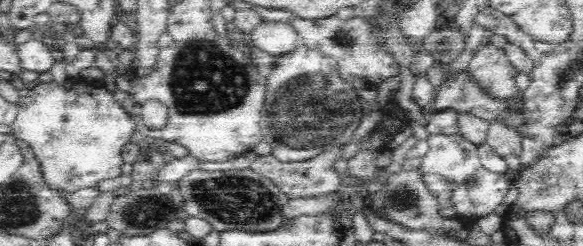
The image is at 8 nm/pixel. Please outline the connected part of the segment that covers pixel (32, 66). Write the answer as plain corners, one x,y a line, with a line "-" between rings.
39,36
17,46
17,58
21,64
21,70
25,72
37,72
37,74
45,74
55,66
53,54
49,50
49,42
41,40

